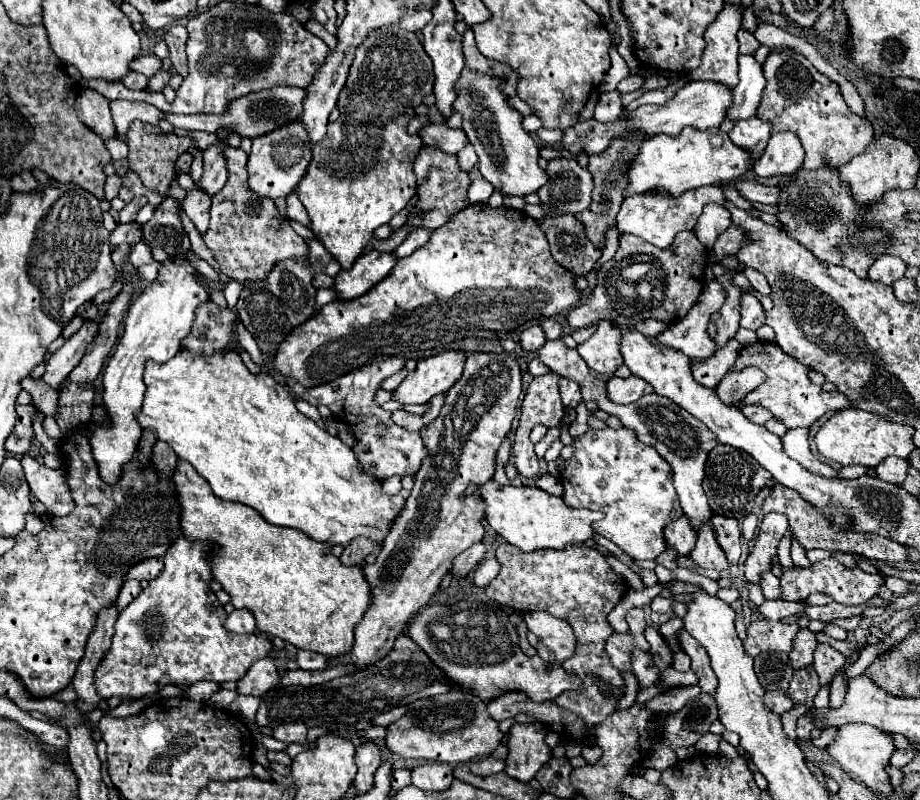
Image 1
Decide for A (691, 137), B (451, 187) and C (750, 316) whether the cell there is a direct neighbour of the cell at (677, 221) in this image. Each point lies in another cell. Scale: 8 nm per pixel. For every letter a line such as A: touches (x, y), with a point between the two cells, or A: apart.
A: touches (673, 195)
B: apart
C: apart

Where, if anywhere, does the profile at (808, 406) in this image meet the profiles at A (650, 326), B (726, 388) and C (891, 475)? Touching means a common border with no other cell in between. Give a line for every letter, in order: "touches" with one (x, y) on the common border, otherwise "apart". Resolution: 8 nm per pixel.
A: apart
B: touches (757, 386)
C: apart

